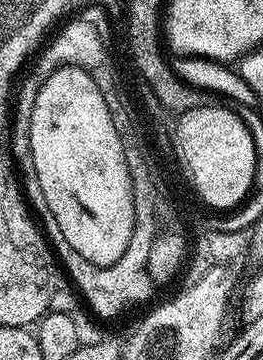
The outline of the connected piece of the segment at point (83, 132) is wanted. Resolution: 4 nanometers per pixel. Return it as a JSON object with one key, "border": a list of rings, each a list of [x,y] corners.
{"border":[[[70,63],[52,68],[43,78],[37,99],[33,99],[27,134],[33,167],[37,167],[37,183],[41,183],[41,191],[45,195],[45,203],[49,203],[49,211],[53,211],[53,219],[57,219],[59,235],[73,251],[77,251],[77,255],[81,255],[81,259],[89,259],[89,263],[117,263],[117,259],[125,253],[125,247],[129,247],[129,239],[133,235],[133,191],[121,139],[95,78]]]}

